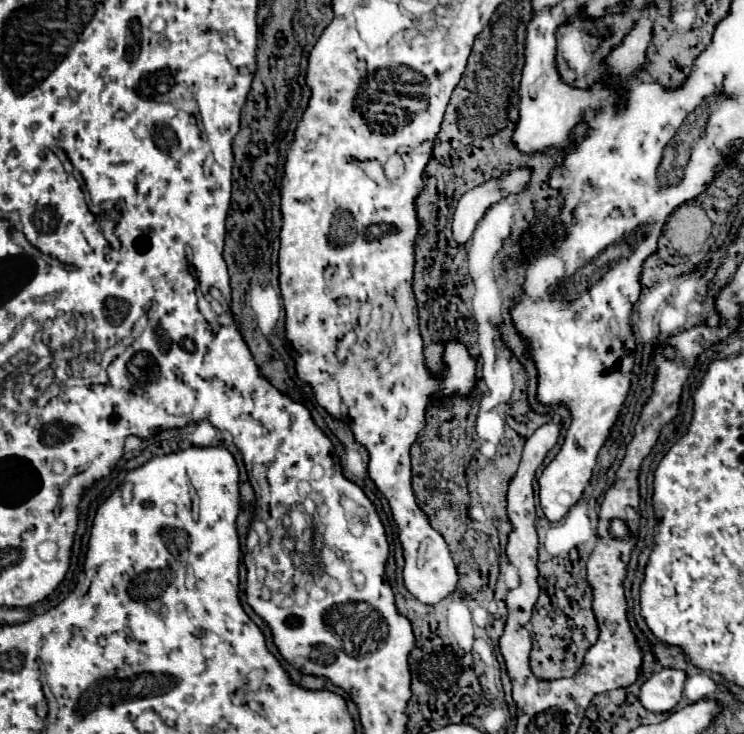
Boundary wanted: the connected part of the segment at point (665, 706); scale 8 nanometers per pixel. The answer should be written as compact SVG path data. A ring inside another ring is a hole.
M664 668L640 688L640 700L650 712L670 712L682 698L684 670Z

